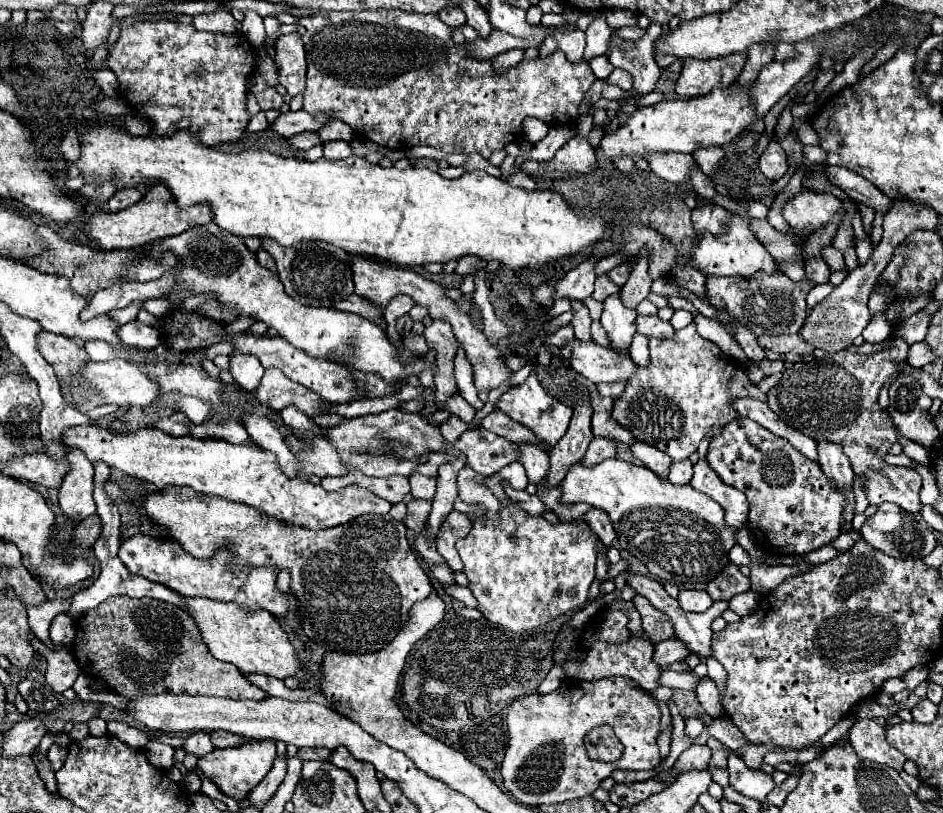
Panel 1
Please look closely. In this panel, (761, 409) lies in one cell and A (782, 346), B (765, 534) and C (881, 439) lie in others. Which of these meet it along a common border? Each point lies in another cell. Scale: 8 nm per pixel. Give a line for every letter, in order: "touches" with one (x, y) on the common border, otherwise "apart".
A: apart
B: touches (765, 427)
C: touches (778, 416)

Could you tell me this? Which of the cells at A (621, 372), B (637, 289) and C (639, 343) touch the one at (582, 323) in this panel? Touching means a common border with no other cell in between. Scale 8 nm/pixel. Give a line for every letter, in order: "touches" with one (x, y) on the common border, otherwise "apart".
A: touches (584, 340)
B: apart
C: apart

